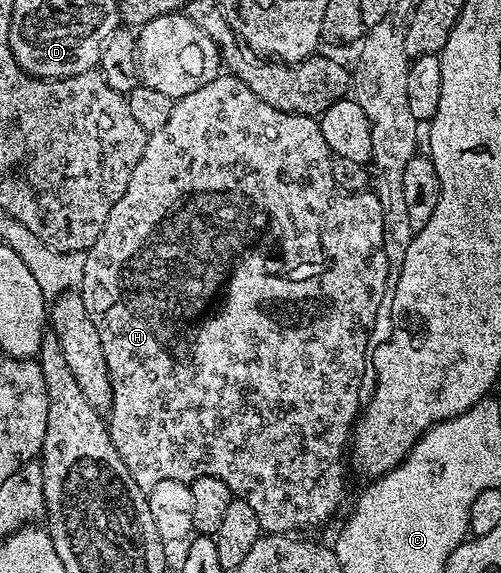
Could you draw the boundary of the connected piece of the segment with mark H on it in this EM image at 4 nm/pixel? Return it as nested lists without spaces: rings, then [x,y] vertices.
[[[222,73],[215,76],[211,81],[207,81],[207,85],[203,85],[203,89],[195,89],[195,93],[187,93],[187,97],[176,100],[171,109],[171,117],[167,117],[167,121],[163,121],[163,126],[159,129],[148,132],[143,157],[139,157],[139,165],[135,165],[123,197],[115,201],[115,209],[111,209],[107,225],[103,225],[103,233],[99,233],[95,245],[91,245],[85,255],[86,265],[79,290],[83,297],[83,305],[87,305],[87,313],[91,313],[91,322],[95,324],[95,329],[99,329],[99,341],[103,341],[103,357],[107,357],[107,369],[113,390],[113,406],[107,412],[109,436],[119,457],[123,457],[123,465],[127,465],[131,477],[135,477],[138,485],[148,489],[159,485],[159,481],[183,481],[191,484],[204,475],[219,477],[219,481],[230,487],[236,498],[247,501],[247,505],[255,509],[255,517],[259,517],[262,532],[275,535],[305,533],[301,531],[327,522],[336,513],[337,506],[345,495],[345,467],[341,462],[344,459],[346,462],[353,424],[356,423],[363,407],[361,382],[365,379],[365,371],[367,375],[367,356],[371,351],[369,330],[377,319],[377,310],[380,309],[381,302],[384,299],[386,302],[391,276],[387,265],[387,253],[383,253],[383,205],[379,205],[379,197],[372,189],[341,191],[339,185],[335,185],[335,177],[331,177],[331,152],[327,141],[323,141],[320,122],[312,115],[296,115],[267,105],[267,101],[255,97],[255,93],[251,93],[251,89],[247,89],[247,85],[243,85],[243,81],[239,81],[233,75]]]

